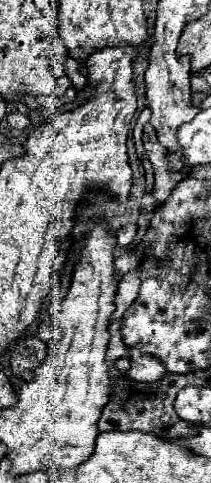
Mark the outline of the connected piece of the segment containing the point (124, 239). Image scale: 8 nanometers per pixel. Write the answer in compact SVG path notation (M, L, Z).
M127 224L127 226L123 226L119 232L117 232L117 248L121 248L121 250L125 250L125 248L129 248L131 244L133 244L133 240L135 240L135 234L137 234L137 226L135 224Z

